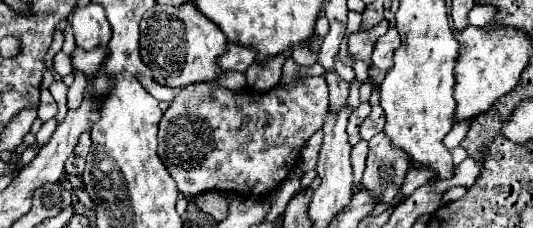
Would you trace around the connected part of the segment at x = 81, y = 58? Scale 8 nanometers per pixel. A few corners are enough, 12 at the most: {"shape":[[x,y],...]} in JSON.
{"shape":[[107,48],[81,50],[71,54],[75,70],[83,70],[87,78],[103,64]]}

